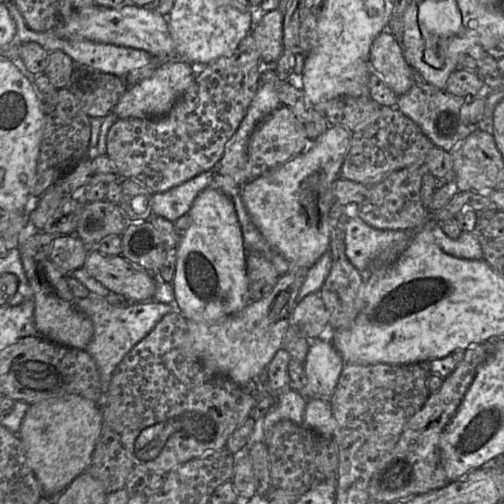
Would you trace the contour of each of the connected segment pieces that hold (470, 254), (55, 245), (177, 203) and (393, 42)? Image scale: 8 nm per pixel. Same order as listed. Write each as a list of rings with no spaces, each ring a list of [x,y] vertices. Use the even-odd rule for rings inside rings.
[[[435,224],[433,235],[440,248],[457,258],[483,259],[480,234],[477,232],[463,232],[457,239],[451,239],[443,231],[441,224]]]
[[[54,236],[49,261],[63,275],[83,268],[87,250],[85,244],[76,236]]]
[[[205,171],[163,193],[153,194],[152,214],[171,222],[189,213],[196,197],[212,186],[215,171]]]
[[[384,31],[373,41],[370,67],[397,96],[405,94],[414,85],[413,70],[403,55],[402,46],[389,32]]]

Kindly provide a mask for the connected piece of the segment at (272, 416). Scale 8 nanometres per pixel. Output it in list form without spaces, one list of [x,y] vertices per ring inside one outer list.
[[[291,388],[280,389],[276,392],[280,392],[277,395],[276,407],[270,408],[264,417],[264,432],[284,419],[304,425],[304,411],[308,398]]]

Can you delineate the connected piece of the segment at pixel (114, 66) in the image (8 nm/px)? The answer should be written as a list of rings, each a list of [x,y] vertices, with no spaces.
[[[15,3],[6,4],[7,9],[16,23],[16,34],[13,38],[12,46],[22,45],[24,43],[34,42],[43,47],[46,51],[62,51],[67,54],[78,67],[87,67],[99,72],[112,74],[117,77],[123,77],[132,70],[142,68],[148,65],[152,60],[152,55],[143,50],[134,48],[117,46],[113,44],[104,44],[83,39],[69,39],[61,37],[57,34],[57,30],[49,30],[44,32],[35,32],[29,29],[17,9]]]

